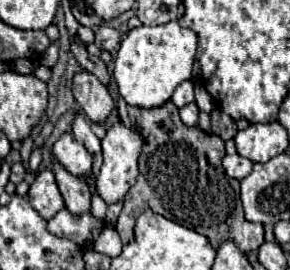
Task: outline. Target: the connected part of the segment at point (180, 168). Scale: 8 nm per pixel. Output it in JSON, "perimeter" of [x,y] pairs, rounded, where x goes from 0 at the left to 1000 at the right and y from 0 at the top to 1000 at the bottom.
{"perimeter":[[[410,367],[403,404],[417,456],[493,507],[479,656],[445,700],[403,811],[403,863],[424,900],[452,893],[466,804],[479,804],[493,774],[534,774],[534,789],[721,878],[734,915],[755,915],[769,893],[803,893],[831,937],[886,930],[900,915],[907,841],[859,826],[838,804],[838,774],[824,759],[824,670],[783,656],[762,611],[762,589],[776,581],[776,530],[762,507],[721,500],[686,470],[631,463],[617,404],[590,374],[555,396],[486,404]]]}

